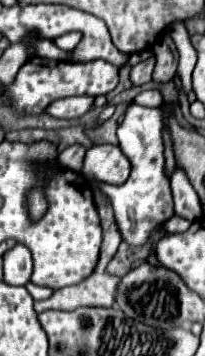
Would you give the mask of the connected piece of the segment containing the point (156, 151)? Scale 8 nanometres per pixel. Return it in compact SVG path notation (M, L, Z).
M133 104L125 114L123 124L119 126L119 144L133 164L129 180L121 186L105 184L99 180L91 182L93 188L99 188L111 198L111 204L115 200L115 210L113 210L115 222L123 242L127 242L129 246L143 246L151 236L151 232L155 230L155 226L159 226L159 222L165 222L173 216L173 196L171 196L169 176L165 174L161 130L163 130L161 108L145 108Z

